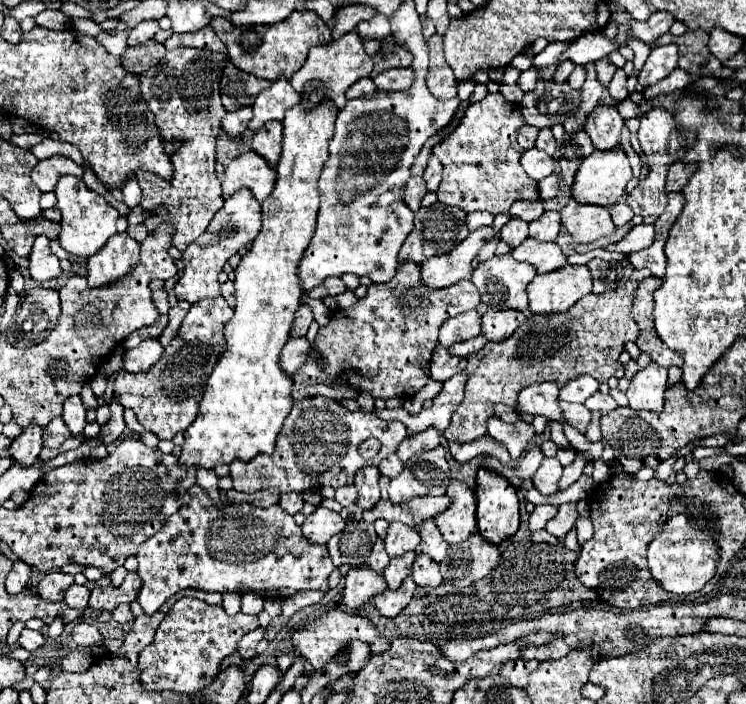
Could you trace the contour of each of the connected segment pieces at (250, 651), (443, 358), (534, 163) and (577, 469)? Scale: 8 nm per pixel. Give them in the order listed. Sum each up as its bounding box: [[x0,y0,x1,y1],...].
[[238,627,266,659],[430,347,468,381],[520,147,554,181],[560,451,586,489]]

